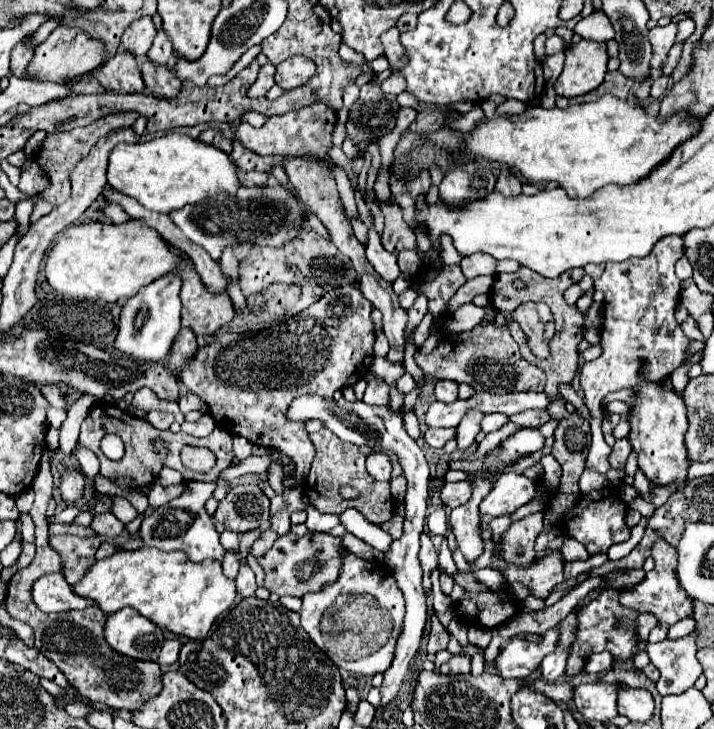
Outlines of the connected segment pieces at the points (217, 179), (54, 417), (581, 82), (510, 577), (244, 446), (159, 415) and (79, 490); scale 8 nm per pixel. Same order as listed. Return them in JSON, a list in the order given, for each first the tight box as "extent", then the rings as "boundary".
[{"extent":[108,133,240,215],"boundary":[[[166,133],[146,143],[116,145],[108,161],[108,185],[134,197],[150,211],[170,215],[184,205],[198,205],[214,195],[234,195],[240,189],[238,167],[228,153],[182,133]]]},{"extent":[47,407,66,429],"boundary":[[[49,407],[47,410],[47,423],[50,428],[59,429],[63,421],[66,419],[66,411]]]},{"extent":[554,41,606,97],"boundary":[[[598,41],[572,43],[566,49],[564,71],[554,83],[560,97],[580,97],[594,91],[606,75],[606,45]]]},{"extent":[494,549,564,599],"boundary":[[[546,549],[544,557],[534,559],[530,565],[510,565],[500,553],[494,553],[494,569],[498,569],[508,583],[522,583],[530,589],[530,595],[546,599],[552,587],[564,581],[564,555],[558,549]]]},{"extent":[234,437,252,461],"boundary":[[[234,437],[234,453],[238,461],[244,461],[252,455],[252,445],[244,437]]]},{"extent":[146,411,174,430],"boundary":[[[161,411],[148,412],[146,419],[151,425],[156,427],[156,429],[160,430],[168,430],[170,426],[166,426],[166,424],[174,422],[174,416],[172,414],[166,414]]]},{"extent":[60,469,84,505],"boundary":[[[68,469],[62,475],[60,493],[68,505],[76,505],[84,497],[84,475],[78,469]]]}]

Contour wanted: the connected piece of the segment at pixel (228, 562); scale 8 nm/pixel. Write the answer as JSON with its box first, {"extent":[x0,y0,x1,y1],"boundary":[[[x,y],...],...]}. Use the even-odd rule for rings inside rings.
{"extent":[222,551,240,579],"boundary":[[[226,551],[224,559],[222,559],[222,569],[224,569],[224,575],[234,579],[234,577],[236,577],[236,573],[238,573],[238,567],[240,567],[240,563],[238,563],[238,557],[236,557],[234,553]]]}

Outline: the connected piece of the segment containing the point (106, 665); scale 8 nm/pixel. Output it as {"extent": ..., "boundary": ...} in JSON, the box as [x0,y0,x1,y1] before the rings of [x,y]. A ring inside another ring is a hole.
{"extent":[6,447,162,711],"boundary":[[[44,447],[42,449],[42,461],[40,461],[40,467],[38,467],[38,475],[34,479],[34,485],[32,485],[32,491],[36,493],[36,501],[30,509],[30,515],[34,519],[34,525],[36,525],[36,557],[34,561],[26,567],[26,569],[20,569],[8,583],[8,591],[6,591],[6,611],[10,613],[10,617],[30,625],[34,629],[34,635],[36,635],[36,649],[48,657],[64,675],[66,679],[70,681],[72,687],[76,687],[84,697],[88,697],[90,701],[94,703],[104,703],[112,709],[126,709],[126,711],[134,711],[134,709],[142,709],[142,705],[150,699],[154,699],[160,691],[162,691],[162,671],[160,671],[160,665],[156,661],[130,661],[128,657],[122,657],[120,653],[114,653],[114,649],[110,649],[110,645],[106,645],[106,639],[102,637],[104,633],[104,627],[106,627],[106,613],[102,613],[102,609],[96,609],[96,607],[88,607],[88,609],[82,609],[82,611],[68,611],[68,613],[42,613],[36,605],[34,605],[34,599],[30,597],[30,589],[34,585],[34,579],[38,581],[38,577],[42,575],[48,575],[48,573],[58,573],[60,567],[62,567],[62,555],[50,547],[48,543],[48,523],[46,523],[46,505],[48,505],[48,499],[52,495],[52,463],[50,463],[50,449]]]}

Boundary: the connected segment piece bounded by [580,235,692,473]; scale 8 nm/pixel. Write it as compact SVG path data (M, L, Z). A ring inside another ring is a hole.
M678 235L674 237L662 237L658 245L654 245L652 253L646 257L630 257L620 263L606 263L606 271L602 273L600 279L594 281L594 287L604 291L604 323L600 331L600 345L602 345L602 355L594 361L586 361L582 371L580 371L580 387L584 391L584 401L592 413L592 447L588 453L586 469L594 473L606 473L608 467L608 457L610 457L610 447L604 441L600 423L602 423L602 399L608 393L614 393L616 389L626 389L634 387L638 383L640 373L646 373L648 379L662 379L670 377L670 373L684 361L686 351L690 347L690 339L684 335L680 325L674 319L674 311L678 305L678 295L680 295L680 279L674 273L676 261L684 255L682 251L682 239Z

